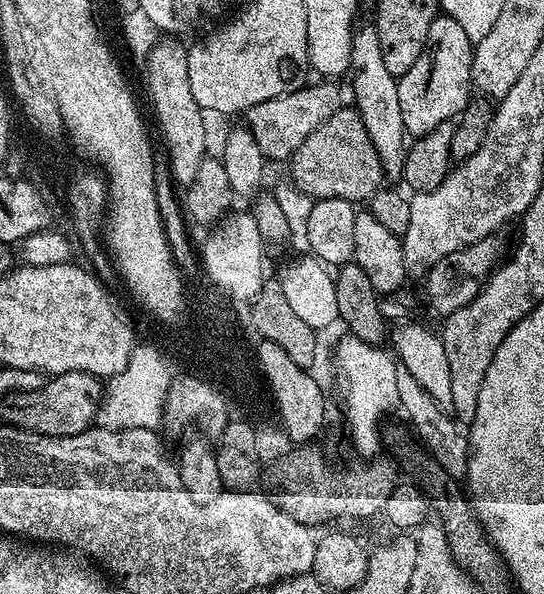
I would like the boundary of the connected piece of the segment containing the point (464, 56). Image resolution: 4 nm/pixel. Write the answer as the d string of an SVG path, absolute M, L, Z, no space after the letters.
M439 16L432 20L432 28L428 28L428 40L426 46L422 49L422 54L416 60L416 64L412 64L412 68L408 68L408 72L404 72L404 76L398 79L398 91L400 92L400 113L404 115L404 128L407 135L421 136L432 132L432 128L436 128L436 124L444 124L445 122L457 119L465 110L466 105L472 100L472 56L474 55L474 46L470 38L464 32L464 28L460 28L460 24L456 24L456 20Z

